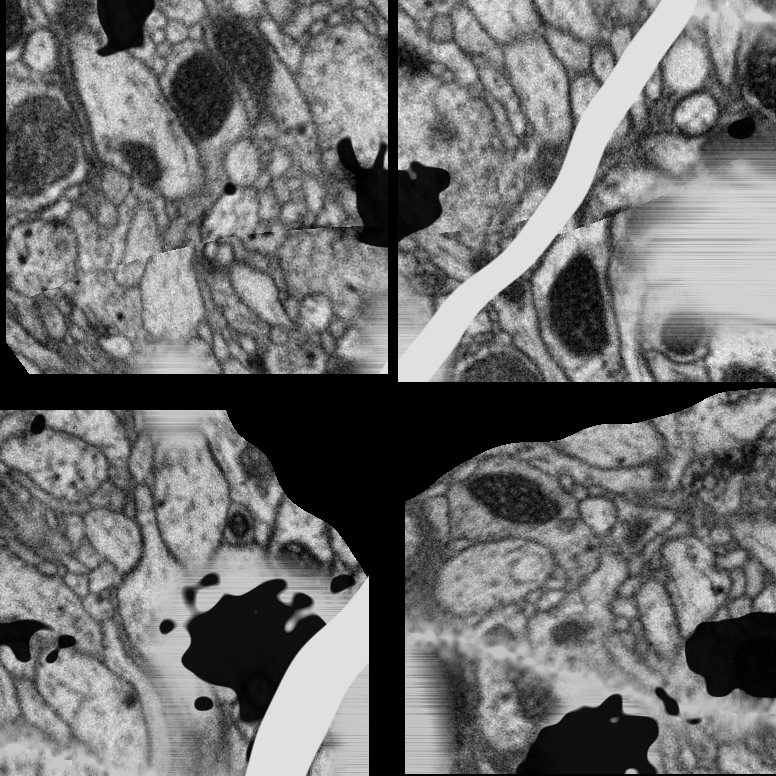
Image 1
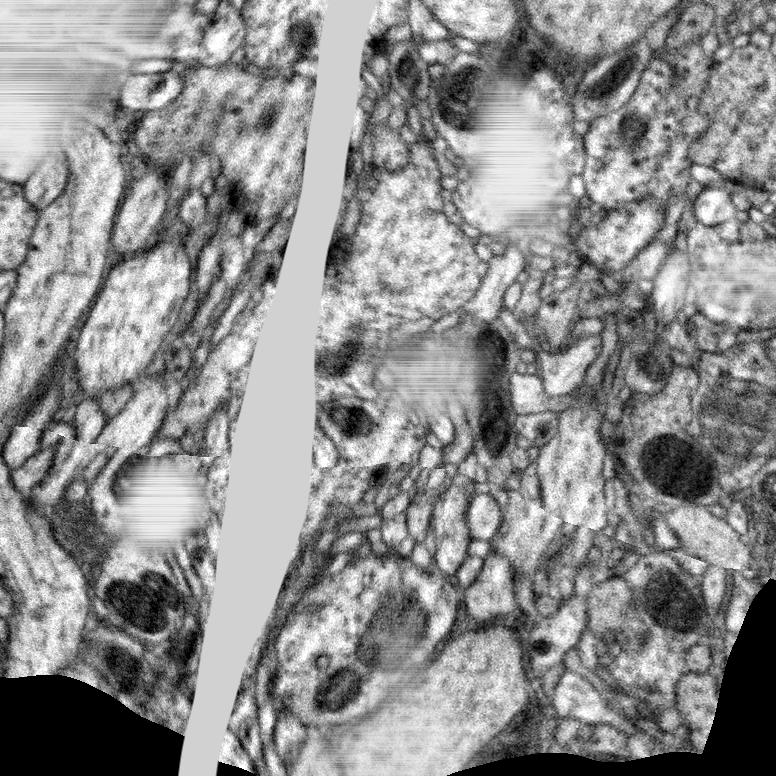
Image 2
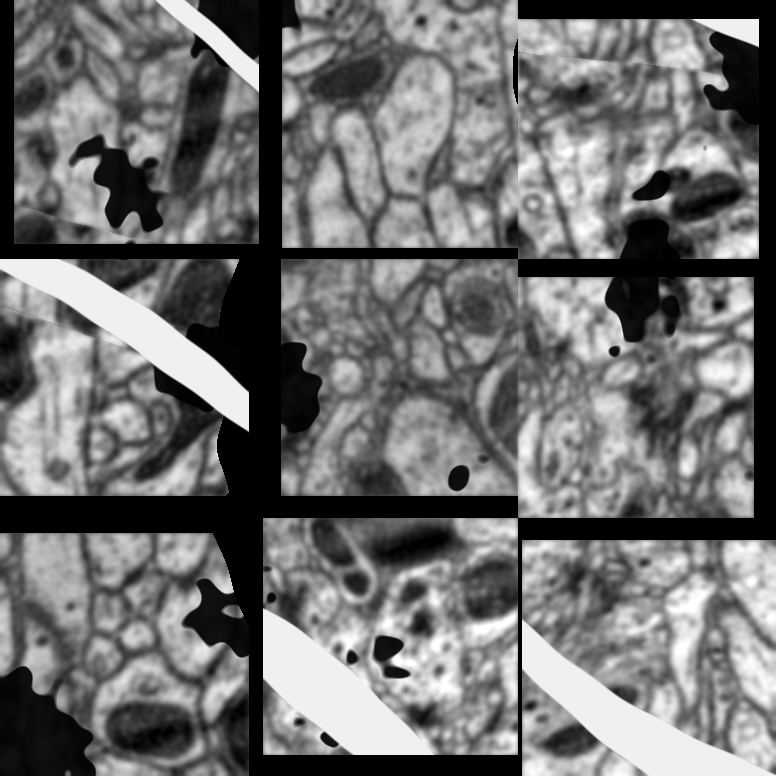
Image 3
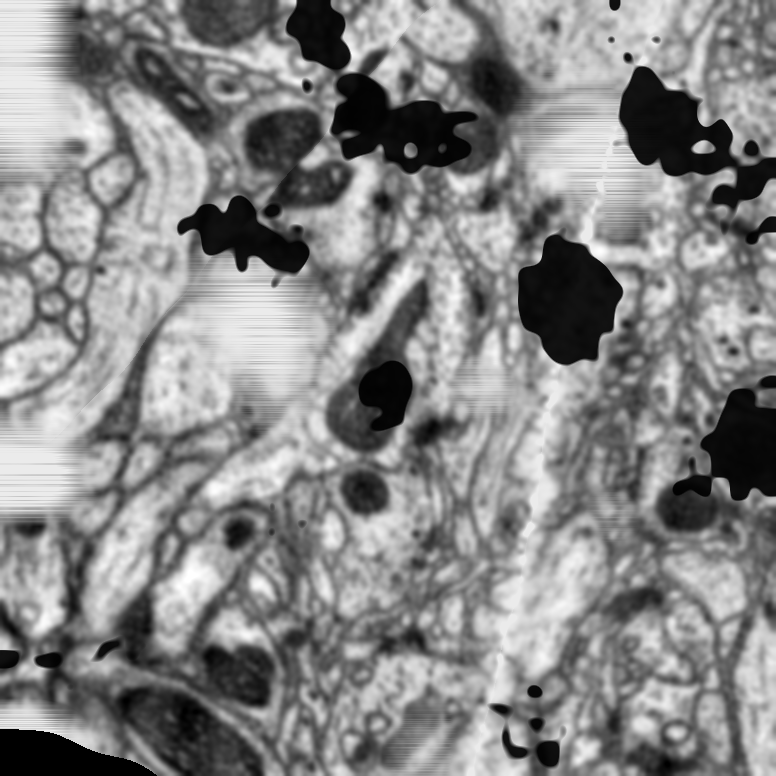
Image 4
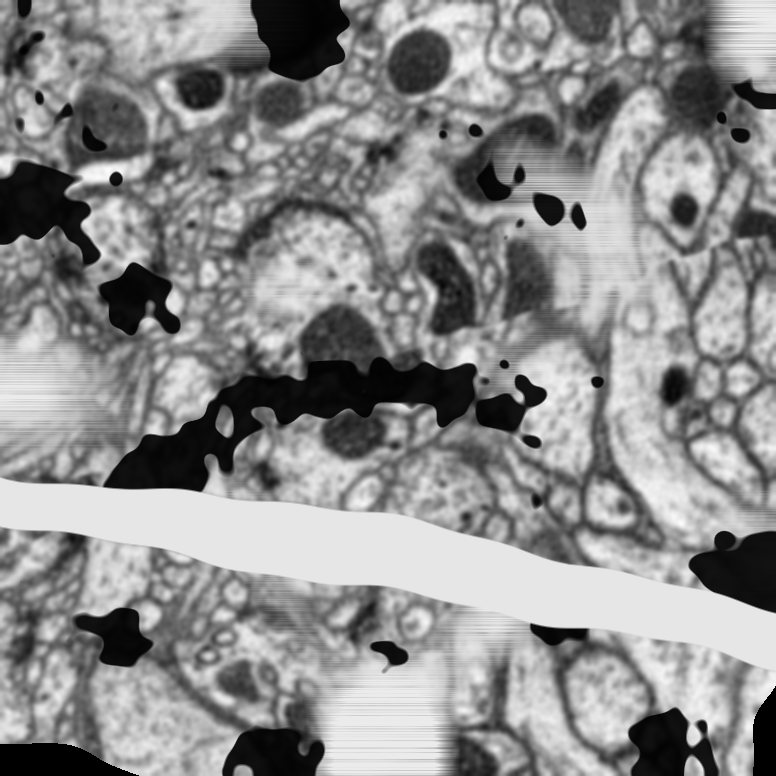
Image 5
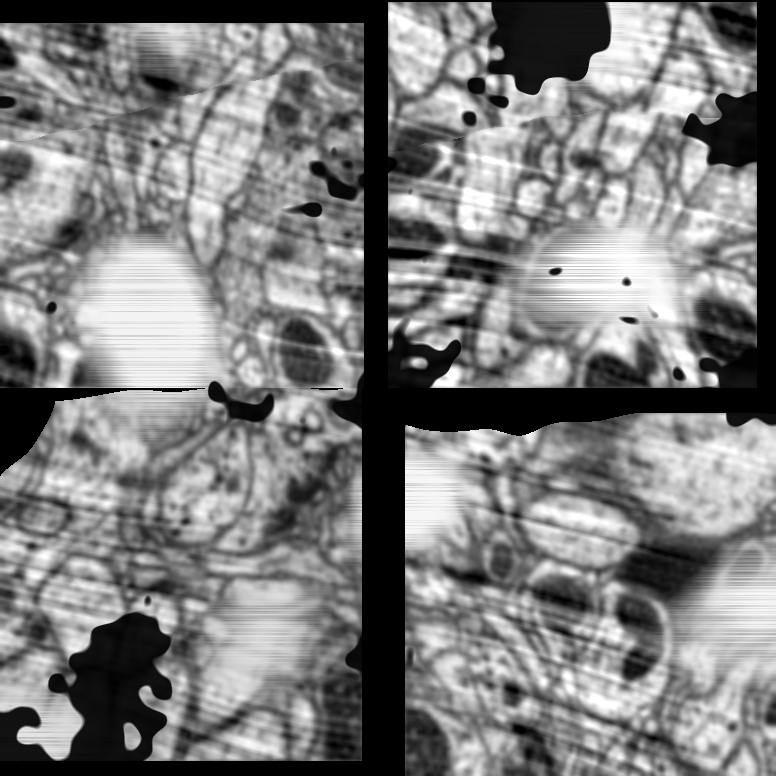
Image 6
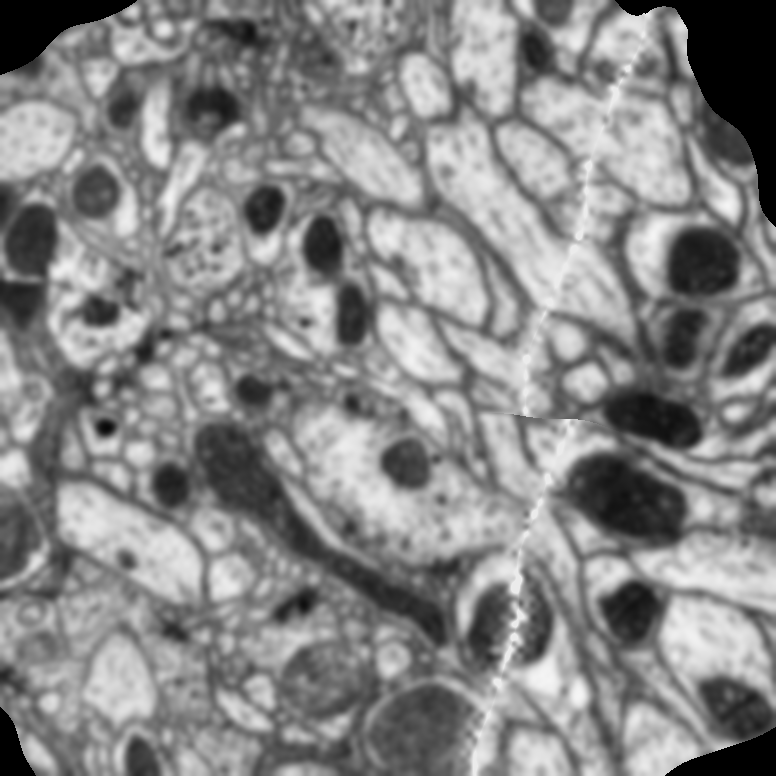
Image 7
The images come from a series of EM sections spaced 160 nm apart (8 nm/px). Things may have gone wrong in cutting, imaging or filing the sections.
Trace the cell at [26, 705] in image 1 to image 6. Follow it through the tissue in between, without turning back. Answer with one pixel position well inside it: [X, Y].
[732, 75]

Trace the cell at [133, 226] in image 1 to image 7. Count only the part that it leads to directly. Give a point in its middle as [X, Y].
[122, 686]

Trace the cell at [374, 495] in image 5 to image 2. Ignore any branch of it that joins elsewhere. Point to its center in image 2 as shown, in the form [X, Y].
[325, 453]

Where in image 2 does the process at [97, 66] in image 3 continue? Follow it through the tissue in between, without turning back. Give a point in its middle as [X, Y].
[563, 372]

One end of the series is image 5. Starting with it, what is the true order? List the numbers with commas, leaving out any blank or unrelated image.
5, 4, 2, 3, 6, 7, 1

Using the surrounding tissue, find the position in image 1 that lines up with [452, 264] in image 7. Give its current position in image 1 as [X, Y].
[130, 731]

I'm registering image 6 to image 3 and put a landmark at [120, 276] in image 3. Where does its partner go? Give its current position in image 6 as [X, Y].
[418, 254]

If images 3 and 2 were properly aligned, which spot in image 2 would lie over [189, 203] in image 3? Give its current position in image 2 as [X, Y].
[483, 424]

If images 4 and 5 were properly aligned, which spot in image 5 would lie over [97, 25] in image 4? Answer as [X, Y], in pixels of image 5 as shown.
[665, 54]

